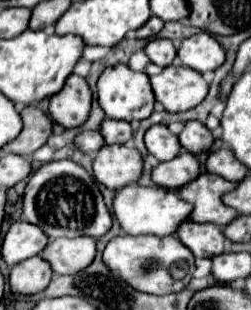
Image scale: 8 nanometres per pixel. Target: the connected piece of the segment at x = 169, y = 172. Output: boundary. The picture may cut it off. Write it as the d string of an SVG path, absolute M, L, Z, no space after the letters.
M184 151L180 155L176 155L170 161L162 161L152 169L152 181L164 189L178 189L184 183L188 183L190 179L196 179L200 173L200 165L198 159L190 153Z

